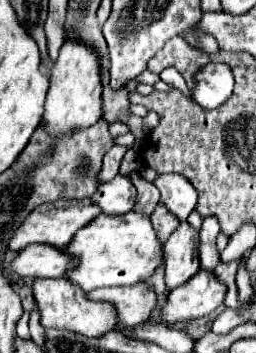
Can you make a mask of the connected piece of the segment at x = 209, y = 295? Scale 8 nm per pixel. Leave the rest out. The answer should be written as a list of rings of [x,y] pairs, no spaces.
[[[199,270],[189,286],[179,286],[169,294],[167,304],[161,310],[161,320],[157,324],[177,324],[189,322],[215,312],[225,298],[225,286],[213,278],[211,272]]]

